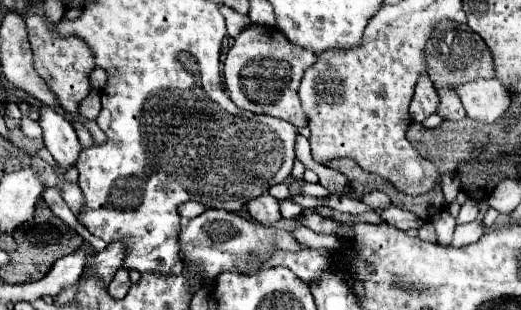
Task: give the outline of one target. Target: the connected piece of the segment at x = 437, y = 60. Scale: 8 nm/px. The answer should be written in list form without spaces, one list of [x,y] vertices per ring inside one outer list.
[[[450,19],[438,21],[434,25],[434,31],[426,43],[426,63],[428,63],[428,75],[440,97],[436,113],[442,119],[450,119],[450,121],[464,119],[464,107],[456,95],[456,87],[462,83],[468,83],[468,81],[494,77],[492,55],[490,55],[490,49],[486,47],[486,43],[482,41],[482,37],[478,33],[474,33],[468,25],[460,25]]]

